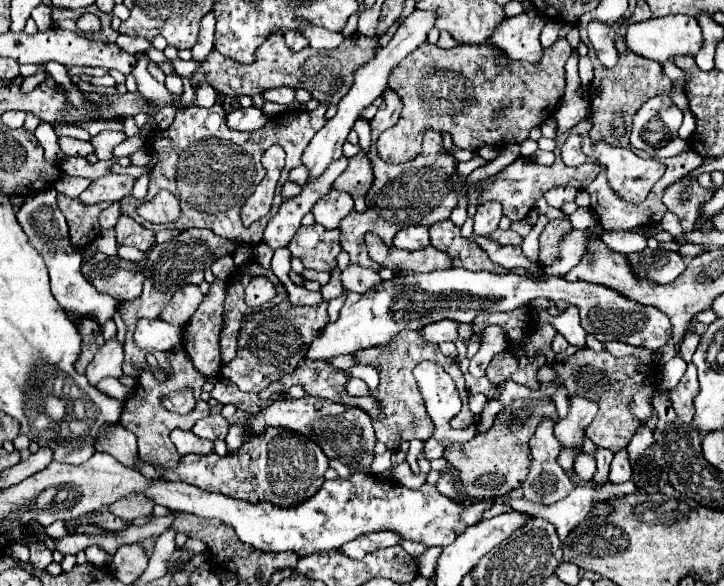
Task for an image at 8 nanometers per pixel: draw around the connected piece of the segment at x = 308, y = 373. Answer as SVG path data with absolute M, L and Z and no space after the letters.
M301 360L297 370L293 374L283 376L283 392L287 392L293 384L303 386L305 394L329 398L341 402L341 396L345 394L345 386L351 380L351 376L327 360Z

